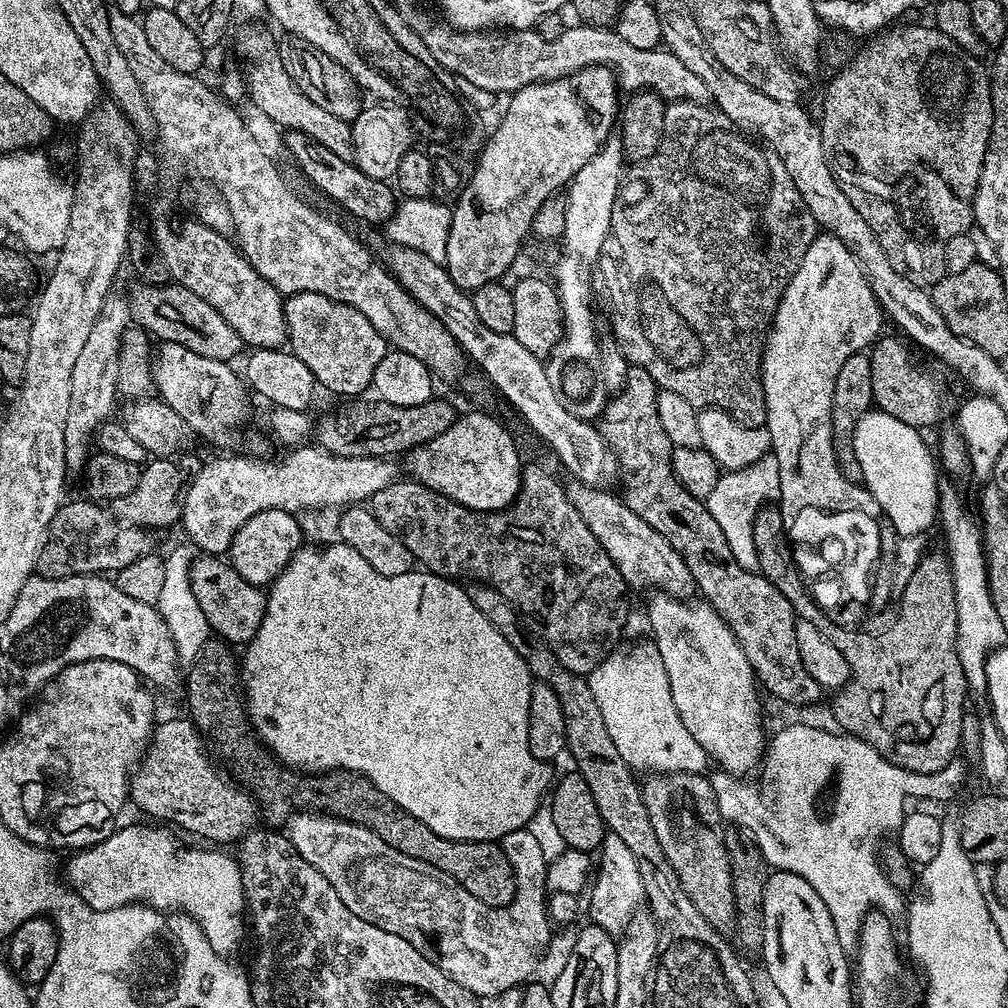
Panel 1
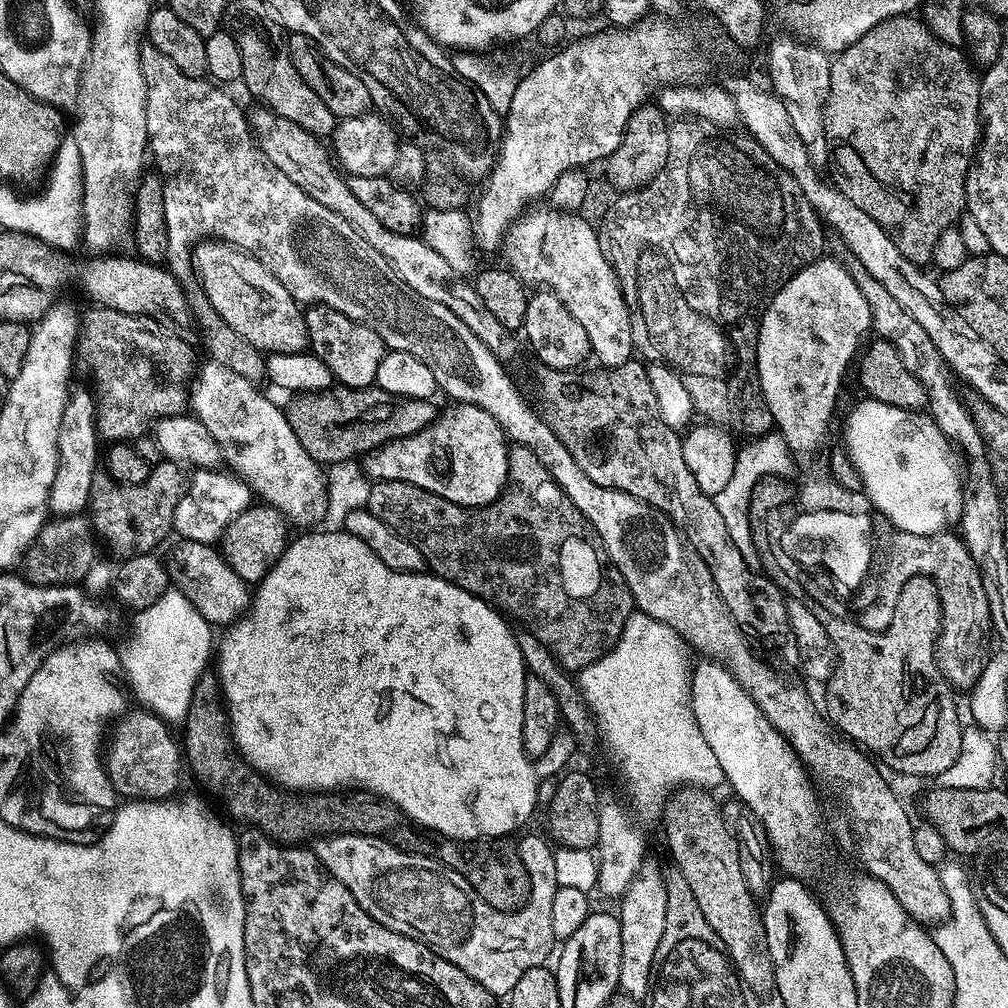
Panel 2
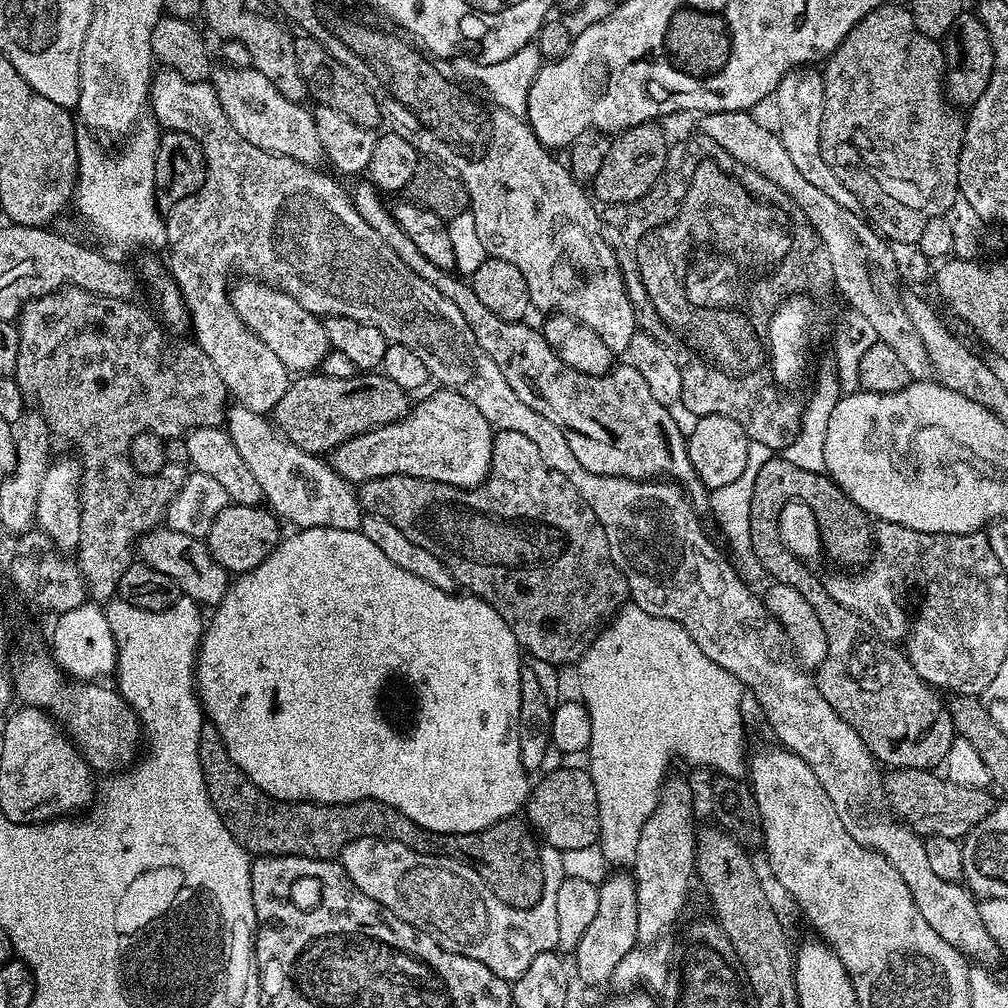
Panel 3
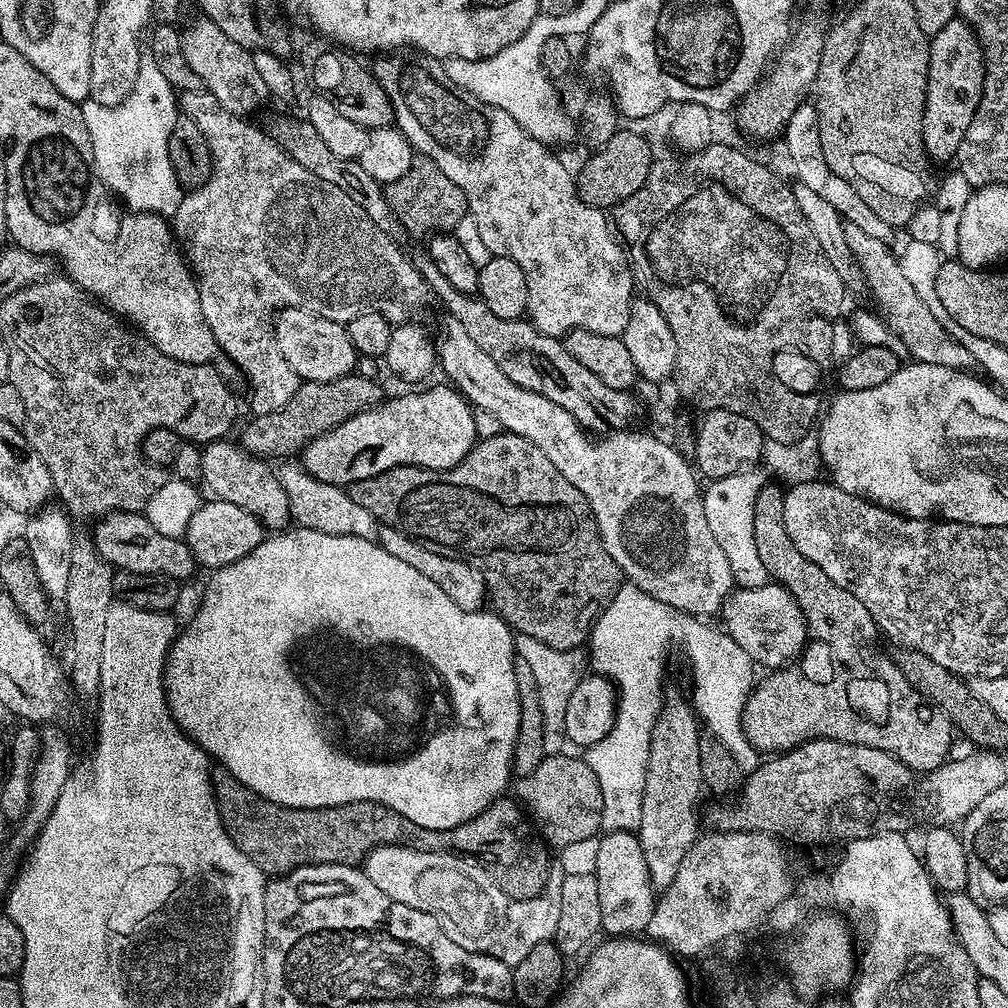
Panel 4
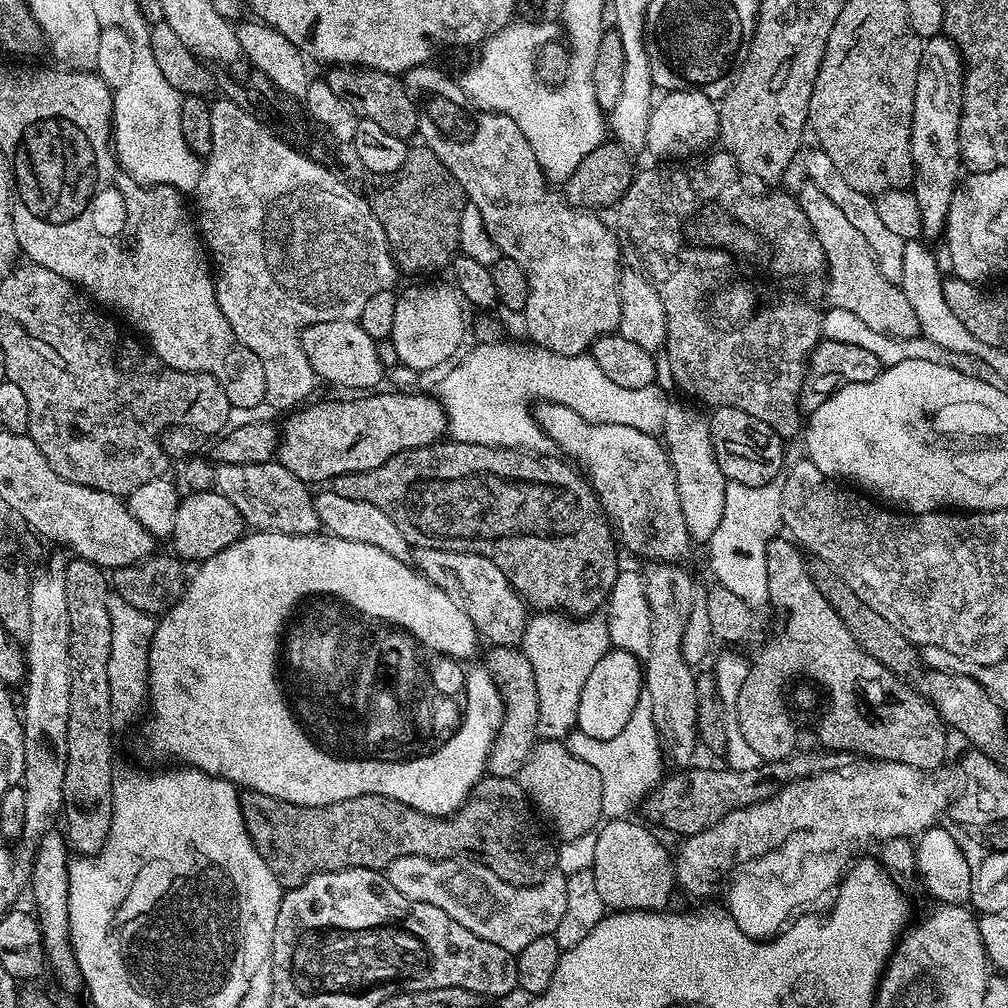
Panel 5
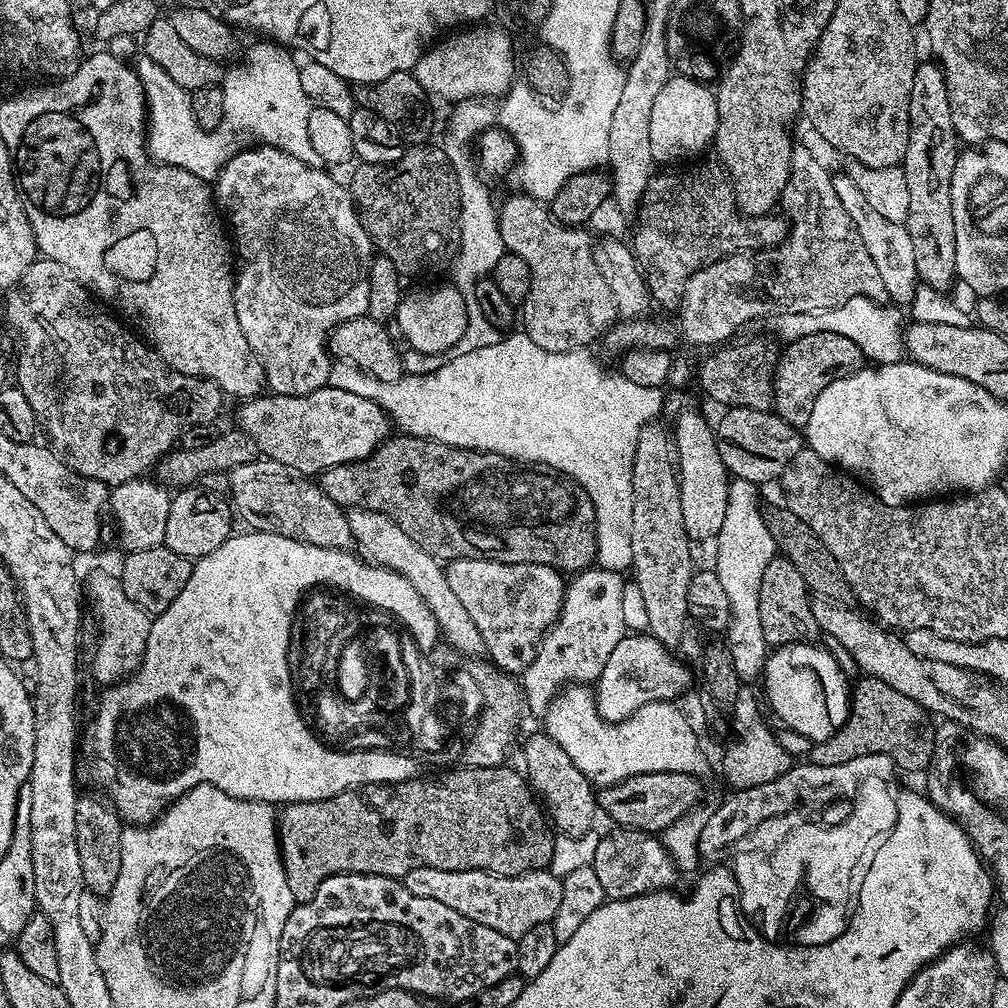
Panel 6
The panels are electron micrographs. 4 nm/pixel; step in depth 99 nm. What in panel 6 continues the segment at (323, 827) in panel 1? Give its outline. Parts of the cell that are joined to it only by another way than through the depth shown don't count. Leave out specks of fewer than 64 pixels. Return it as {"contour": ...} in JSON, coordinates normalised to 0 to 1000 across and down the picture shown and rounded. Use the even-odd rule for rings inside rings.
{"contour":[[[415,859],[415,863],[407,863],[399,871],[399,876],[407,887],[415,887],[415,891],[431,891],[431,895],[439,895],[446,903],[454,903],[454,907],[462,907],[462,911],[470,911],[470,915],[478,915],[478,919],[486,919],[486,923],[494,923],[494,927],[514,931],[535,917],[547,917],[550,907],[554,907],[554,898],[558,896],[558,872],[545,863],[519,865],[513,869],[494,869],[490,865],[474,863],[435,863],[431,859]]]}

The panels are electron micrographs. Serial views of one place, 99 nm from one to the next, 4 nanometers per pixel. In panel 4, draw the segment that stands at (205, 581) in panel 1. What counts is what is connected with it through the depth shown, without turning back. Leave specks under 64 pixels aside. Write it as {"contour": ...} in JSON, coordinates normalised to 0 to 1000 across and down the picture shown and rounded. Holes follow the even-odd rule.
{"contour":[[[109,508],[94,521],[93,539],[98,550],[112,564],[121,567],[132,567],[133,569],[153,569],[154,571],[165,571],[169,575],[182,577],[196,567],[196,561],[188,550],[186,540],[180,534],[169,534],[153,522],[138,508]]]}

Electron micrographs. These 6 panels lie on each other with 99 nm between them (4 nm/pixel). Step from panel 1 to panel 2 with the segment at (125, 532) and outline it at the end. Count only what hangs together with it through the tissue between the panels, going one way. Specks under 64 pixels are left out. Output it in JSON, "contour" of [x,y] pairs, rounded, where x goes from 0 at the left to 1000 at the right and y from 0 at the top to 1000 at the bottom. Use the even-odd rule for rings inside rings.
{"contour":[[[80,510],[77,512],[49,515],[42,522],[42,526],[36,531],[34,538],[22,553],[22,570],[25,575],[41,581],[78,580],[85,573],[89,562],[96,559],[95,540],[97,544],[97,536],[92,529],[91,521],[86,511]]]}

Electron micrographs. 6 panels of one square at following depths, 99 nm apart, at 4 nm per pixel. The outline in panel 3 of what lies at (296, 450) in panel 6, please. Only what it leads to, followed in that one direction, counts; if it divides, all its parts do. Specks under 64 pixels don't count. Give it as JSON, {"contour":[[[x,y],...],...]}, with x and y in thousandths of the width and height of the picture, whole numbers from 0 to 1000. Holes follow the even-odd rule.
{"contour":[[[438,384],[437,389],[429,389],[422,397],[417,397],[406,404],[405,410],[395,419],[384,421],[378,425],[367,427],[363,431],[355,431],[339,442],[332,444],[327,450],[327,459],[346,481],[356,482],[363,476],[380,472],[410,472],[420,476],[430,476],[445,480],[451,484],[473,484],[484,475],[484,467],[488,464],[488,434],[490,426],[482,415],[458,391],[448,386]]]}

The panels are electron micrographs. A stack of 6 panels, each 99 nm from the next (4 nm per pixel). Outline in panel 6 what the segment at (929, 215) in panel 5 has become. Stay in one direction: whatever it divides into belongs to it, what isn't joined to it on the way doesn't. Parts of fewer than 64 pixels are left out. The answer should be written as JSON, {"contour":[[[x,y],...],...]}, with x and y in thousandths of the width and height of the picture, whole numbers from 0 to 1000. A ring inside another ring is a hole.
{"contour":[[[928,62],[910,63],[907,69],[907,85],[903,89],[903,141],[895,166],[899,173],[899,186],[903,191],[903,212],[899,225],[907,247],[907,264],[912,281],[939,291],[940,285],[949,281],[948,257],[946,256],[946,208],[944,207],[944,178],[950,154],[950,136],[942,117],[942,93],[938,89],[938,77],[933,64]]]}

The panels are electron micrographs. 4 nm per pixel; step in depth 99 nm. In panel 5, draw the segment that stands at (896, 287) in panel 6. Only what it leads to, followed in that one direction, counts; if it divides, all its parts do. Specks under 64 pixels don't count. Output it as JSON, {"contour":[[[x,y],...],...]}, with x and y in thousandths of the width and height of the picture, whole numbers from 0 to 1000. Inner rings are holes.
{"contour":[[[810,145],[807,146],[807,151],[802,156],[800,155],[797,156],[797,159],[799,158],[798,171],[802,174],[799,175],[801,180],[812,185],[812,188],[815,188],[815,192],[819,192],[819,196],[823,196],[823,200],[827,200],[827,204],[831,204],[831,208],[835,208],[835,212],[839,212],[839,216],[847,224],[847,228],[852,228],[855,236],[859,236],[859,240],[871,260],[871,268],[875,268],[875,276],[879,276],[885,282],[892,282],[896,276],[895,254],[898,238],[891,236],[891,232],[886,232],[875,220],[875,216],[871,216],[871,208],[862,191],[847,188],[847,185],[843,185],[843,181],[839,181],[839,177],[835,177],[835,173],[831,173],[831,165],[827,165],[827,161],[823,161],[823,153],[819,153]]]}

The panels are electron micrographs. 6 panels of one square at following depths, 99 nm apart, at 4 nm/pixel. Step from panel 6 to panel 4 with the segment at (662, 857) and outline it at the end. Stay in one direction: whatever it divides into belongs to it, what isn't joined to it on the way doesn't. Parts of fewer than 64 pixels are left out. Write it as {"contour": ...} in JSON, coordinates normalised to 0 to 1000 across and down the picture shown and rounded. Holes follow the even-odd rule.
{"contour":[[[621,824],[600,826],[595,831],[588,869],[592,876],[593,895],[596,896],[596,922],[607,931],[623,931],[638,926],[650,905],[653,887],[645,875],[634,830]]]}

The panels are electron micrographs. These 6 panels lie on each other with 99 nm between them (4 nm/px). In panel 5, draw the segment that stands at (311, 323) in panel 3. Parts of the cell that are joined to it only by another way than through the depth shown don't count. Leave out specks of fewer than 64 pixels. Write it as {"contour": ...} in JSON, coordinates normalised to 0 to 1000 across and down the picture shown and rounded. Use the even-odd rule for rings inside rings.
{"contour":[[[332,317],[331,319],[315,319],[314,321],[309,321],[308,324],[302,326],[301,329],[298,330],[298,342],[300,343],[300,347],[304,351],[304,355],[308,359],[308,363],[313,369],[314,374],[318,378],[326,377],[329,381],[338,381],[341,385],[365,385],[361,387],[369,387],[374,384],[373,380],[376,379],[377,376],[381,373],[381,361],[377,358],[377,349],[375,346],[374,338],[369,337],[367,335],[367,331],[363,331],[363,327],[359,327],[359,323],[356,319],[352,317]]]}

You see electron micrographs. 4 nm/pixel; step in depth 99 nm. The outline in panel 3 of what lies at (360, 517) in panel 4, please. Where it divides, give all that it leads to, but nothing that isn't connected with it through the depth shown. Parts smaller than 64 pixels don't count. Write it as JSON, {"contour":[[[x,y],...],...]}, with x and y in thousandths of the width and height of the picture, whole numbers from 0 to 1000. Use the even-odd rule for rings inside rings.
{"contour":[[[237,403],[225,406],[224,428],[236,444],[240,458],[244,458],[248,470],[252,470],[252,478],[256,478],[258,491],[264,497],[265,503],[279,517],[287,516],[294,520],[290,522],[295,525],[356,525],[359,505],[354,489],[330,466],[324,455],[283,437],[265,412]]]}

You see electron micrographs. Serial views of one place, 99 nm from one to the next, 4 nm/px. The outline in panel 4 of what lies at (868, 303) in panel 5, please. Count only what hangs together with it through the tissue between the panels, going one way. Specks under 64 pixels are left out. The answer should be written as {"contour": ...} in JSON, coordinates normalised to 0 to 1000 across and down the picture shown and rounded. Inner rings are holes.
{"contour":[[[841,224],[837,231],[841,237],[842,251],[853,261],[857,269],[857,278],[865,289],[867,297],[873,301],[872,309],[879,314],[879,321],[887,330],[890,338],[897,340],[897,345],[902,349],[906,358],[927,363],[938,363],[949,367],[960,367],[965,364],[966,358],[962,347],[948,338],[937,326],[937,321],[923,312],[923,304],[911,296],[907,284],[895,273],[895,264],[888,249],[881,247],[882,243],[875,238],[863,236],[863,232],[855,232],[855,228]]]}

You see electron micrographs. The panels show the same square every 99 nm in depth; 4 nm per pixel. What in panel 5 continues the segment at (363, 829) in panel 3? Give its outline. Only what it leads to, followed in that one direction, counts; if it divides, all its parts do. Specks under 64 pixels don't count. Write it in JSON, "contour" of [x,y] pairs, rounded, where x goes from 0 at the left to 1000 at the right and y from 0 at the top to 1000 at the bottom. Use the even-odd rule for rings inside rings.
{"contour":[[[480,769],[472,777],[463,796],[446,810],[424,810],[406,798],[375,788],[343,792],[339,796],[327,796],[319,800],[300,800],[277,794],[268,788],[245,784],[239,785],[237,789],[238,800],[242,804],[242,816],[250,828],[250,835],[282,883],[295,881],[304,875],[304,871],[316,865],[334,865],[340,861],[381,863],[387,855],[391,855],[391,851],[400,849],[422,849],[428,853],[471,851],[490,863],[498,875],[506,875],[515,881],[538,875],[538,871],[545,869],[553,860],[553,838],[548,838],[540,830],[540,825],[532,814],[533,807],[529,797],[514,774],[507,770],[494,772]]]}

